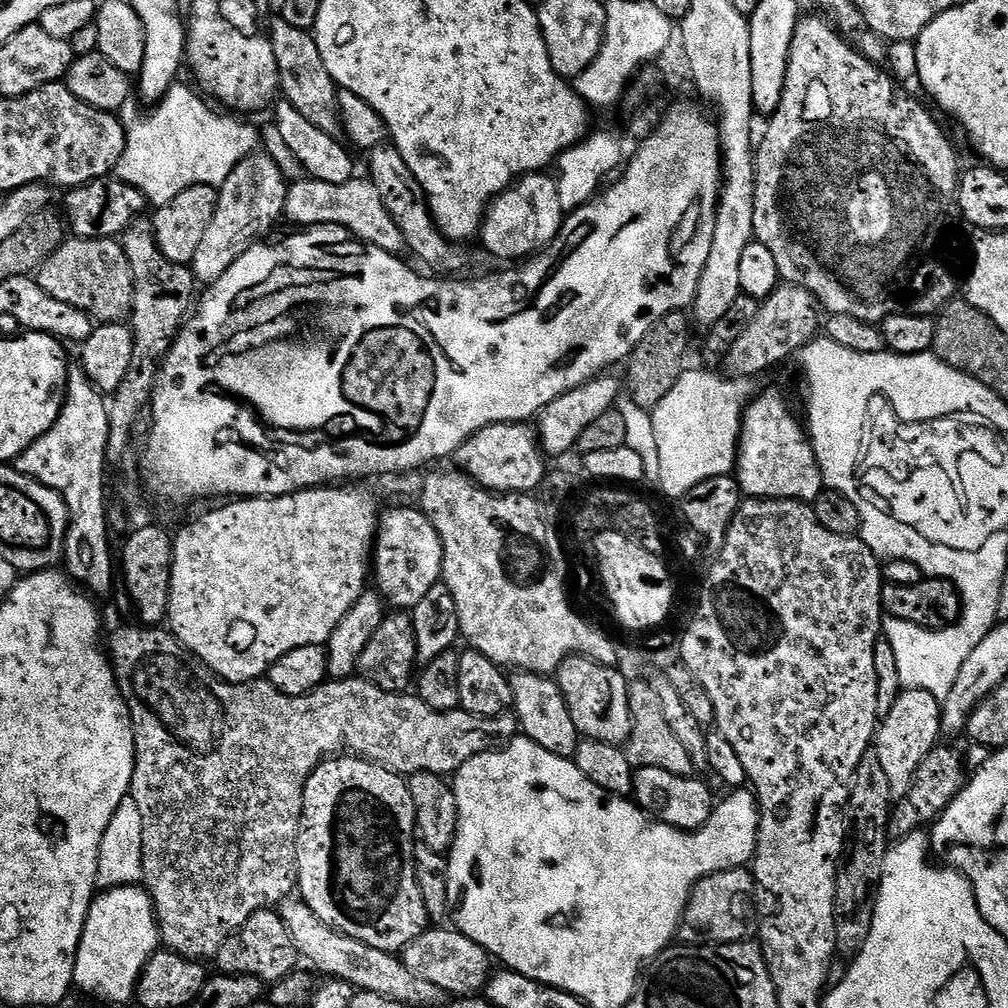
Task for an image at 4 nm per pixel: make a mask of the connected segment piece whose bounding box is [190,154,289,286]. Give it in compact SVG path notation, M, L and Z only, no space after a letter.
M253 154L242 162L238 162L238 166L234 166L230 178L226 178L226 182L221 184L218 189L220 197L218 198L218 206L214 210L214 218L210 218L210 226L206 230L206 235L202 237L202 243L198 246L198 254L194 254L190 265L192 275L201 285L211 286L215 280L222 278L222 274L226 274L226 270L230 270L230 266L234 266L238 257L250 245L267 237L264 235L271 230L272 223L284 216L284 203L286 202L289 181L284 180L279 166L270 157L260 155Z

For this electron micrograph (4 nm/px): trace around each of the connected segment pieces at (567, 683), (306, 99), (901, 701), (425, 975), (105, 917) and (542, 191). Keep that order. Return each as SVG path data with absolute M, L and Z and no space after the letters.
M567 656L554 673L556 684L562 690L562 698L570 710L570 718L574 718L574 726L580 731L581 737L607 744L623 746L628 742L632 732L632 715L628 705L629 681L624 680L615 666L599 664L586 656Z
M279 18L273 20L270 39L274 50L274 58L278 62L280 92L283 99L288 100L290 106L294 106L294 110L298 110L298 114L302 114L302 118L308 119L313 126L318 126L318 130L326 130L326 134L336 136L341 131L340 112L336 108L338 85L330 78L330 74L326 70L326 62L322 62L322 54L318 54L315 35L306 30L298 30L298 26L290 26L290 22L285 20Z
M904 688L898 694L894 706L890 706L890 714L879 721L874 737L874 751L882 771L886 774L886 782L894 794L908 791L914 778L914 770L922 766L922 758L930 754L930 750L938 747L942 729L940 726L941 701L934 699L926 690Z
M429 928L404 948L400 957L406 968L418 978L434 983L454 998L468 998L481 993L492 973L492 959L488 952L454 928Z
M140 886L109 888L95 897L74 962L74 984L104 1004L124 1004L136 993L136 981L162 941L152 897Z
M551 175L521 176L512 187L489 204L478 233L479 239L484 239L483 251L500 262L523 261L547 248L556 239L565 215L564 207L558 202L555 179Z

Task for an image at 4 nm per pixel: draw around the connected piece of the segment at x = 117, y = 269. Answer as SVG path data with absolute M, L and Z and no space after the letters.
M67 239L40 267L36 273L36 281L46 294L50 294L58 302L66 302L67 305L82 310L97 323L119 323L131 313L133 278L123 245L117 239Z

